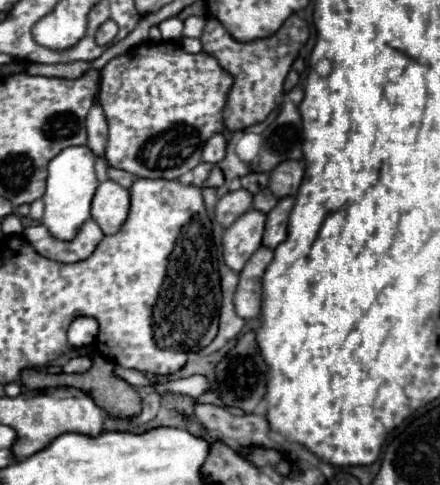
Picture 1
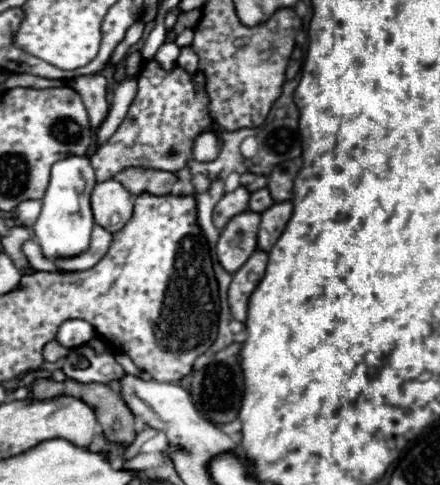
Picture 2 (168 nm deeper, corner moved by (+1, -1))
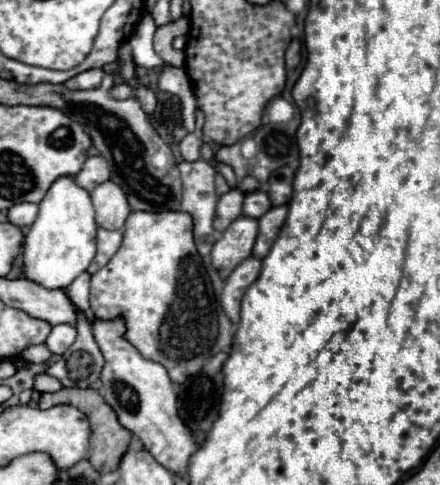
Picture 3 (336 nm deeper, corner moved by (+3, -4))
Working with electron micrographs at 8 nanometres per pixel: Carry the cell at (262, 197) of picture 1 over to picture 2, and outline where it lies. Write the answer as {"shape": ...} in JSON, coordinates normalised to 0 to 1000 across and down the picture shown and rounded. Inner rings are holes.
{"shape":[[[593,388],[593,392],[575,396],[570,408],[566,408],[566,433],[575,433],[575,437],[593,441],[593,437],[602,437],[616,425],[620,425],[620,408],[616,408],[607,388]]]}

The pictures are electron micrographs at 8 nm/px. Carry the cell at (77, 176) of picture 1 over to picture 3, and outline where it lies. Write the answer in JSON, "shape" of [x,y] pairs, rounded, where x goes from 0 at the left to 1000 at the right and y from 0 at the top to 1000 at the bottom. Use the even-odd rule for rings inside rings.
{"shape":[[[134,365],[98,414],[89,443],[52,497],[52,567],[107,596],[139,596],[189,563],[216,526],[216,439],[202,394],[175,381],[170,365]]]}

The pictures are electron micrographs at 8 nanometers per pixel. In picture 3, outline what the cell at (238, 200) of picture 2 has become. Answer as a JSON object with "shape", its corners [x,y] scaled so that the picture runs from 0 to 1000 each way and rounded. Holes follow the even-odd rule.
{"shape":[[[525,390],[525,394],[516,394],[511,402],[498,406],[493,443],[489,443],[489,456],[484,456],[484,468],[493,476],[511,476],[520,468],[520,460],[530,460],[548,443],[552,410],[557,410],[557,398],[543,394],[543,390]]]}

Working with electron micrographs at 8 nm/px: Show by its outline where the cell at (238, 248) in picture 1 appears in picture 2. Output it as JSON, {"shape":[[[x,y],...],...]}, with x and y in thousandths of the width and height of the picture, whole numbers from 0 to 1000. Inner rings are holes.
{"shape":[[[561,433],[525,449],[520,462],[507,470],[493,499],[493,532],[520,565],[543,557],[557,536],[580,520],[589,458],[593,441]]]}

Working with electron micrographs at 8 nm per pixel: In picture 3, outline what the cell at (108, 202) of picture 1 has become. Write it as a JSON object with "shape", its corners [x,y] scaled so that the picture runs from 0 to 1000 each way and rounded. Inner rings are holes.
{"shape":[[[239,373],[220,390],[207,394],[207,414],[216,427],[216,456],[225,468],[261,476],[280,472],[284,452],[302,435],[284,410],[284,398],[266,377]]]}

